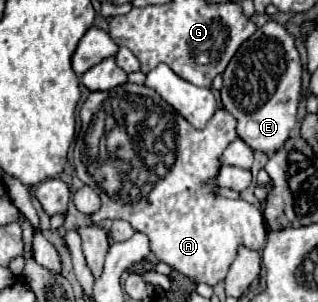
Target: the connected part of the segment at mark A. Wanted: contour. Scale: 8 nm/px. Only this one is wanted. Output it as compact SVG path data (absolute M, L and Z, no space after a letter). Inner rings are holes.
M125 85L115 91L131 91L145 99L145 139L143 139L143 163L133 159L131 171L117 171L117 167L89 167L89 159L83 157L83 137L93 119L101 109L109 93L91 93L83 103L81 133L77 139L75 169L77 177L93 187L101 197L101 209L91 215L97 225L103 219L125 219L135 231L143 231L151 241L151 251L159 261L165 261L173 269L181 271L193 281L203 281L215 285L225 279L229 265L237 255L237 247L245 245L249 249L261 249L267 237L267 225L261 225L261 211L242 199L225 199L211 193L211 183L221 167L221 155L229 143L237 139L235 117L225 109L209 119L203 131L193 129L171 105L167 105L153 89L145 85ZM149 113L155 113L149 121Z

